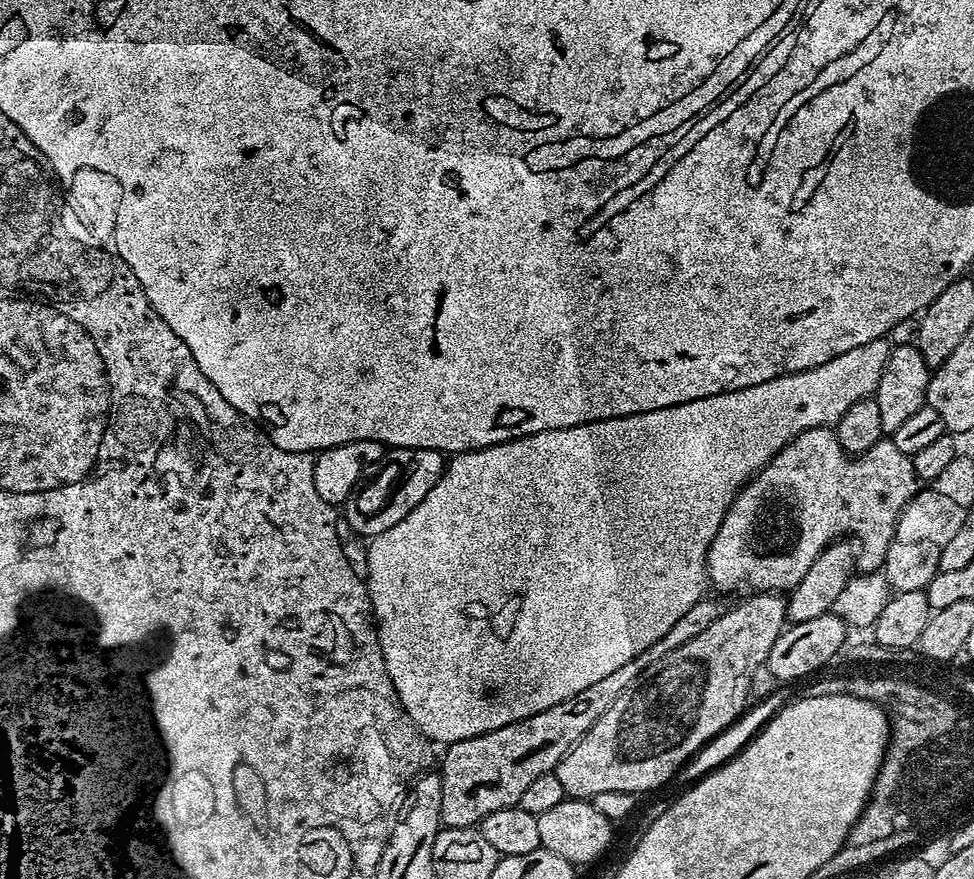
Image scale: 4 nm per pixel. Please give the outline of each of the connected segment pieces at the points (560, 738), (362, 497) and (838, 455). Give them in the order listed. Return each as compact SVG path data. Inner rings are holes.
M712 594L688 605L686 614L682 614L682 618L678 618L678 622L674 622L674 626L670 626L670 630L666 630L654 646L648 646L637 658L614 670L609 677L594 682L582 695L510 726L447 745L444 765L438 768L443 785L440 793L441 825L446 828L476 828L480 821L494 814L494 810L517 807L522 793L542 774L555 772L561 758L589 732L594 722L614 706L621 694L642 677L645 670L666 658L666 654L678 650L678 646L686 646L686 642L698 638L702 630L714 626L718 618L725 616L730 604L724 600L727 599L723 595Z
M433 448L391 449L379 465L376 481L365 483L342 505L343 519L344 516L348 519L349 526L356 531L353 533L360 538L371 538L382 534L382 530L390 530L390 526L398 526L398 522L402 522L402 518L406 518L406 514L410 514L410 510L414 510L430 490L434 490L445 467L445 453L436 452Z
M831 427L811 428L802 434L795 436L786 447L778 454L774 454L774 458L767 464L762 471L757 472L734 498L734 502L726 510L726 518L722 518L722 526L718 526L718 534L714 534L714 542L710 542L710 550L708 551L708 578L711 587L717 593L729 594L728 592L744 592L740 594L759 594L762 592L774 592L777 594L787 593L794 589L805 578L806 572L810 570L815 559L822 554L824 548L836 541L843 541L845 538L853 536L856 539L855 544L855 567L861 573L880 572L884 567L884 559L886 558L886 550L890 550L890 538L896 529L898 518L902 514L902 510L918 491L918 481L914 470L912 469L912 458L906 454L902 454L902 450L898 450L898 446L894 446L894 442L890 438L881 438L877 444L870 446L870 450L866 450L861 456L849 457L847 452L842 450L842 446L838 442L835 431Z

